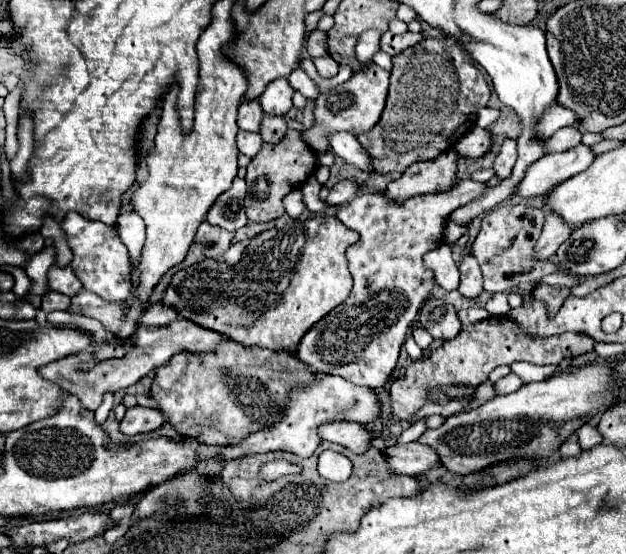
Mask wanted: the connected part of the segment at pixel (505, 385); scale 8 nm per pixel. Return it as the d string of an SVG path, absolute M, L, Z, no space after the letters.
M509 373L507 377L495 381L493 389L495 389L495 395L509 395L509 393L517 391L521 385L523 385L523 381L515 373Z

